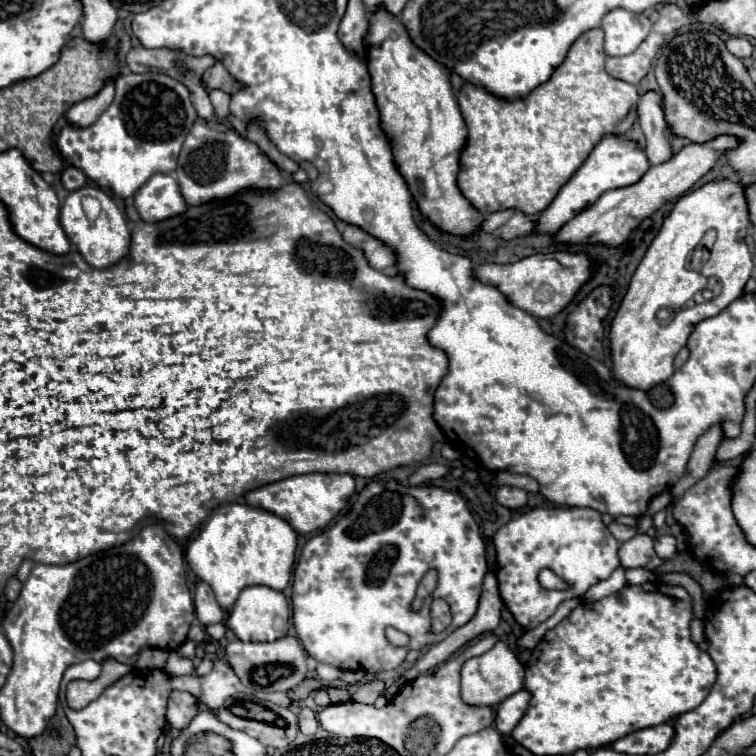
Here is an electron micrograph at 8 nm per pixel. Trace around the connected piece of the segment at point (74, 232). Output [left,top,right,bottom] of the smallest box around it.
[61,185,131,267]

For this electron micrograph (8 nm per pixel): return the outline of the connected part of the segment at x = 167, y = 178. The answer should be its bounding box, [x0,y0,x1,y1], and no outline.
[135,173,187,223]

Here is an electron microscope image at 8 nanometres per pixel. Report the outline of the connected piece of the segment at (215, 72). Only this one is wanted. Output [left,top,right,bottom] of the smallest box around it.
[207,63,239,93]

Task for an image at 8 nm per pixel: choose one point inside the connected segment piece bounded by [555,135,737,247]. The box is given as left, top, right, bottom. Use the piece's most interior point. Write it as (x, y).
(617, 212)

